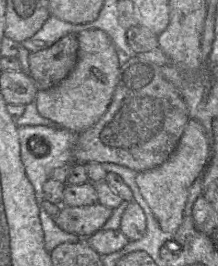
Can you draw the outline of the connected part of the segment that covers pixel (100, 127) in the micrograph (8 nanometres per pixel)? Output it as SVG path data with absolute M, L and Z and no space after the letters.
M134 55L120 64L118 81L105 114L78 134L73 149L75 163L114 163L137 173L163 164L175 151L190 119L180 92L161 74L160 67Z

